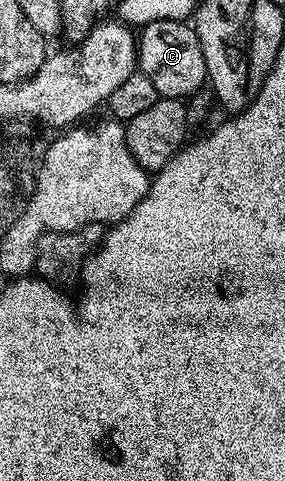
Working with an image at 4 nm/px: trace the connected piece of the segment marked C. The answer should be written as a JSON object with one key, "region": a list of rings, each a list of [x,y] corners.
{"region":[[[184,21],[152,22],[143,26],[138,33],[138,69],[139,72],[154,83],[154,91],[158,91],[161,97],[175,97],[187,99],[193,93],[201,92],[205,88],[208,72],[206,71],[206,59],[202,55],[200,40],[195,28]]]}

